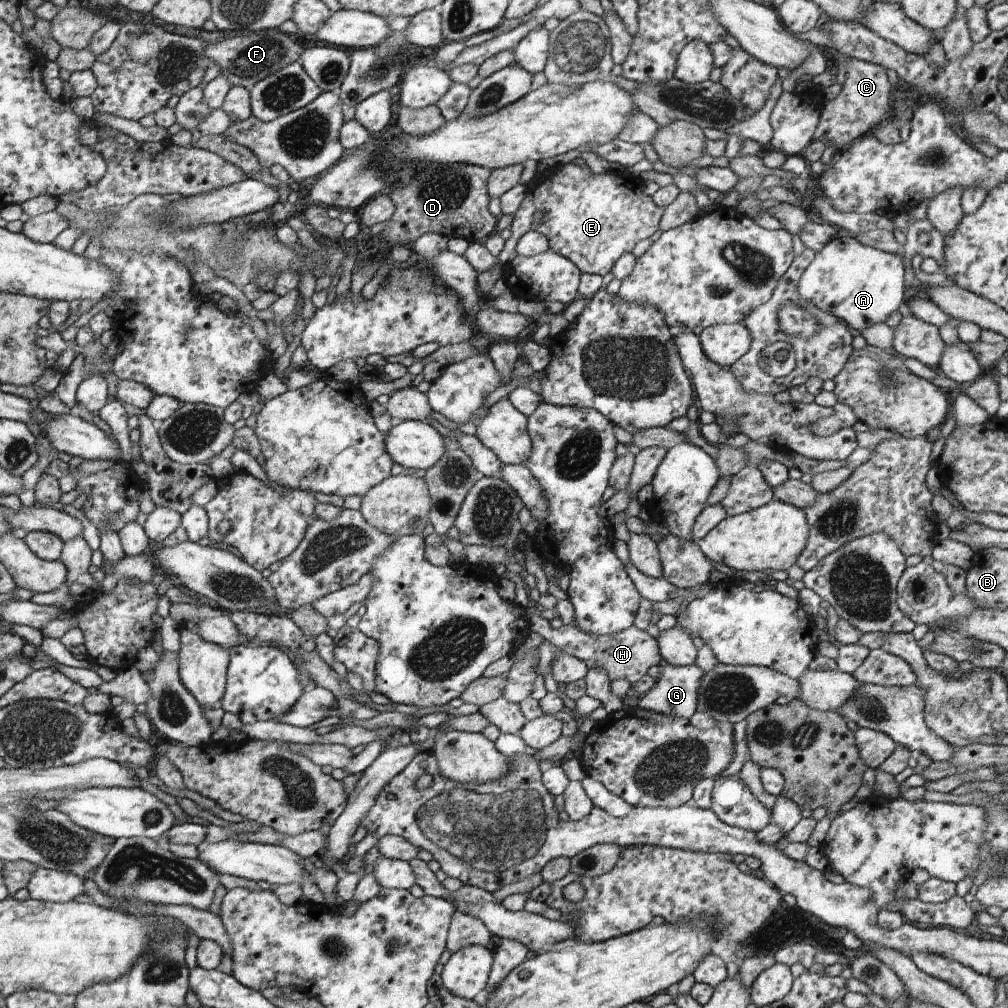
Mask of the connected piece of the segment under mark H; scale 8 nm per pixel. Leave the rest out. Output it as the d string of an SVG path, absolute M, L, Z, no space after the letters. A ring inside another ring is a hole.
M529 614L529 621L530 630L538 632L543 639L549 640L563 652L582 659L588 669L596 668L599 665L601 669L605 670L611 681L624 678L633 685L647 674L649 668L658 665L662 660L656 638L634 625L616 634L593 635L579 629L574 624L562 625L560 628L554 629L549 620L537 615Z

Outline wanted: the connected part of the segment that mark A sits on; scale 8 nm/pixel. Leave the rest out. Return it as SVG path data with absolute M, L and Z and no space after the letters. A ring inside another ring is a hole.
M841 232L832 237L822 250L815 252L810 266L801 276L799 293L802 303L814 303L820 310L828 311L841 318L852 328L852 332L859 334L861 330L873 324L884 323L886 318L892 312L896 312L904 302L904 266L902 257L865 245L856 238L856 235Z

